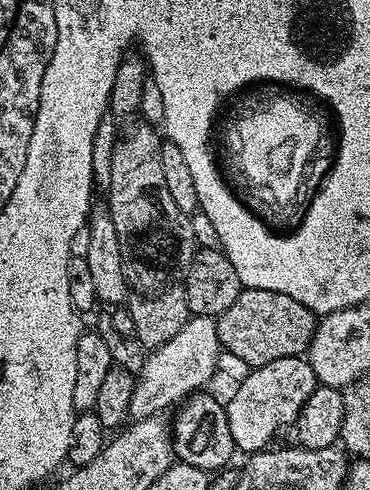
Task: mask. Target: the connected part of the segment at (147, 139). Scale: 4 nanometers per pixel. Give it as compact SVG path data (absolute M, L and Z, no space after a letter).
M138 120L121 131L112 152L112 184L108 191L108 205L116 236L120 236L120 256L126 285L135 295L157 296L185 279L196 253L196 235L192 232L190 215L180 209L164 184L164 171L160 161L160 148L164 138L155 127Z

